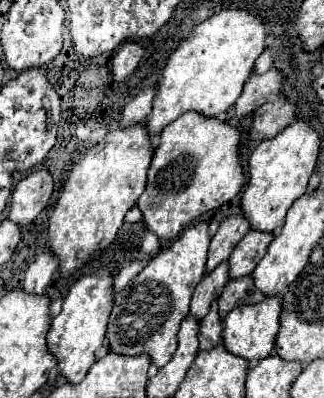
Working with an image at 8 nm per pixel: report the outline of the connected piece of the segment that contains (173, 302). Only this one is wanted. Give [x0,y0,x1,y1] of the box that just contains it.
[106,222,210,368]

